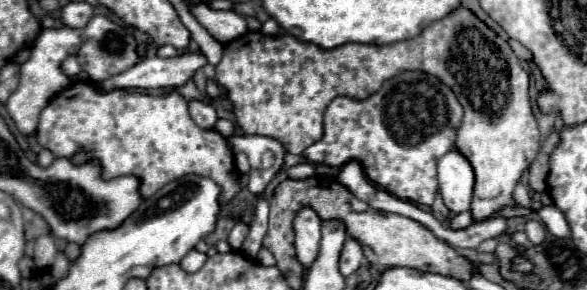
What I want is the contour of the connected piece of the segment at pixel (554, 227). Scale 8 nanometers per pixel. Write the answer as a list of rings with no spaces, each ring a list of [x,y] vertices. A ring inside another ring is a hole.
[[[555,205],[541,207],[537,213],[551,235],[555,235],[555,237],[569,237],[569,225],[565,221],[565,215]]]

